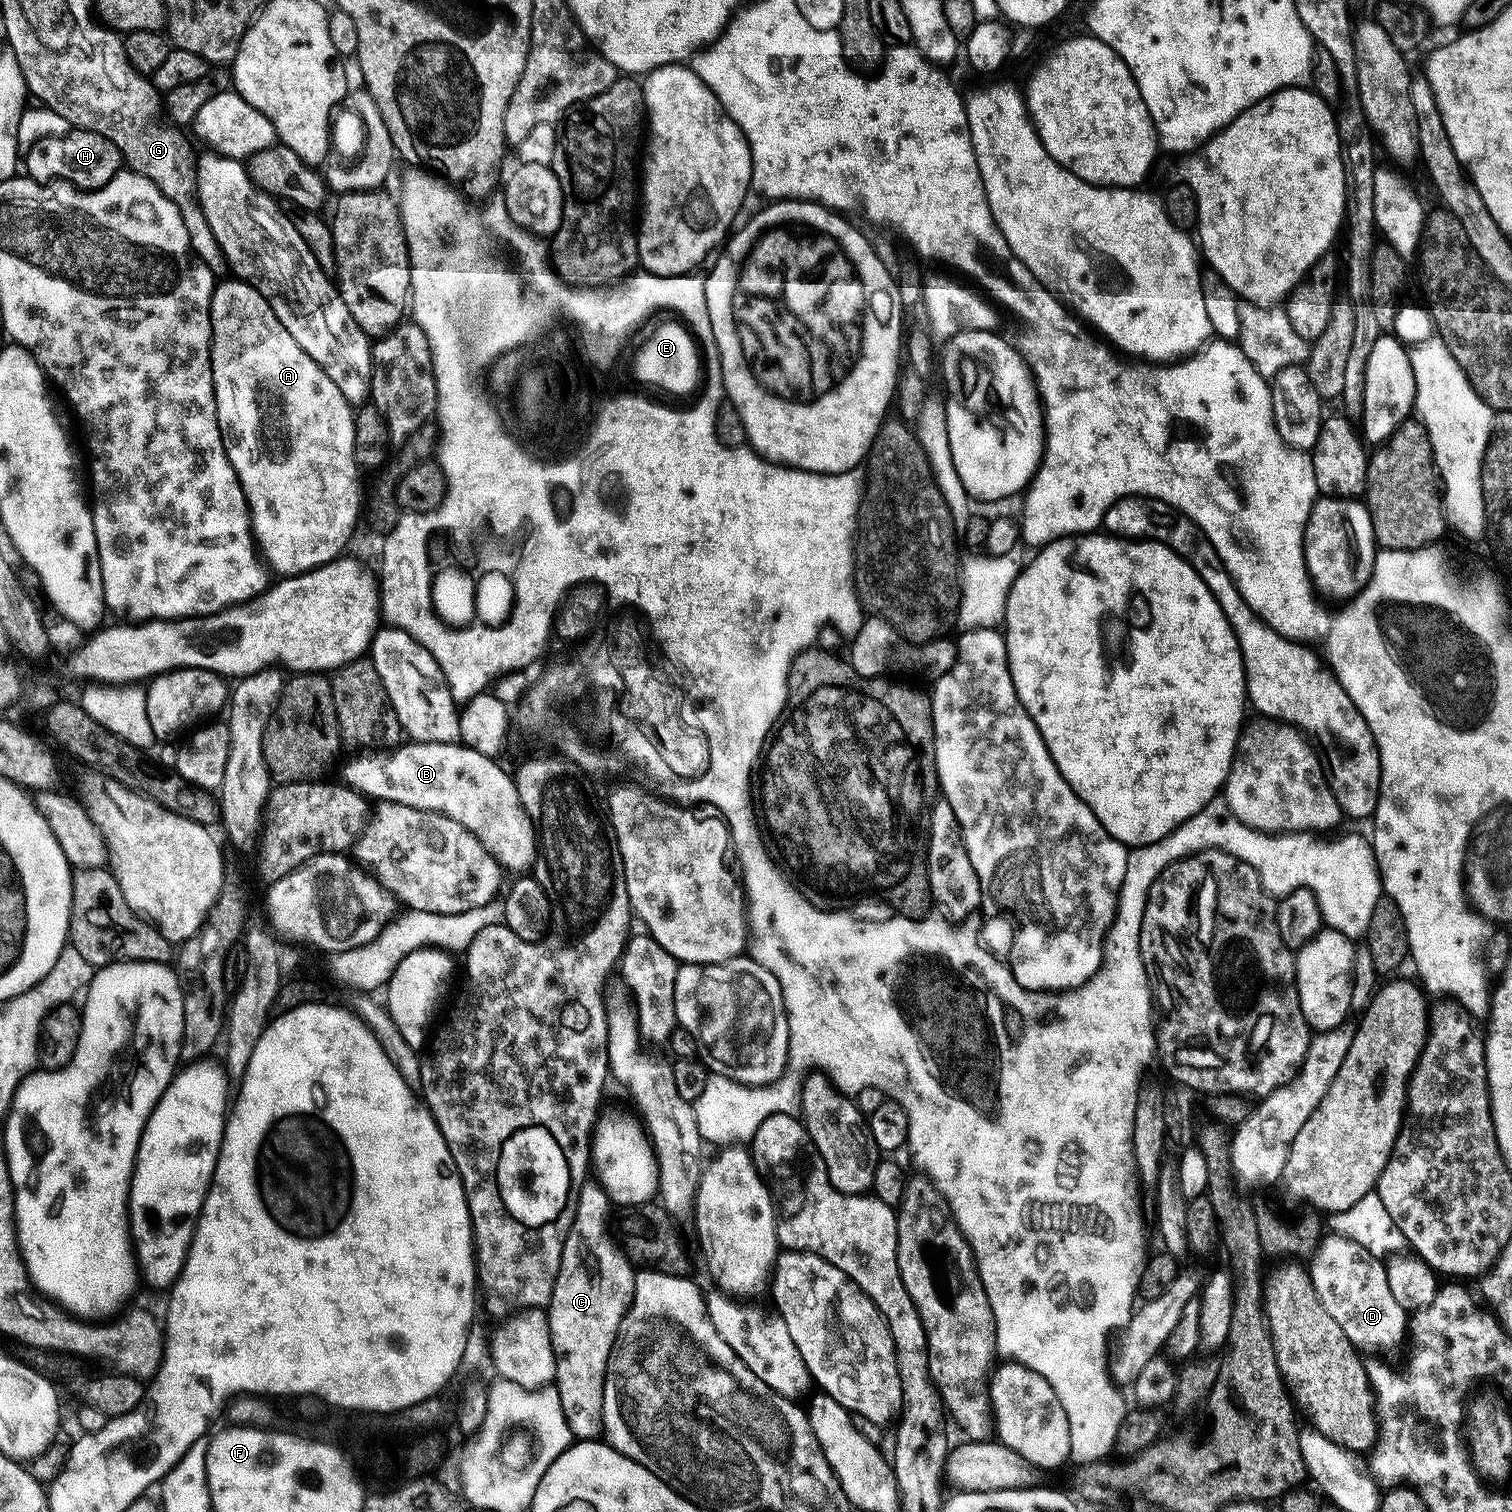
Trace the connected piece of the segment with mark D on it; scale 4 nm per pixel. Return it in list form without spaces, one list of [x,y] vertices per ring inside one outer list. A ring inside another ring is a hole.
[[[1335,1234],[1321,1235],[1315,1248],[1310,1263],[1312,1285],[1322,1306],[1326,1306],[1326,1314],[1342,1326],[1348,1341],[1365,1350],[1390,1348],[1402,1340],[1406,1334],[1406,1310],[1394,1302],[1384,1264],[1378,1257],[1358,1246],[1358,1242]]]

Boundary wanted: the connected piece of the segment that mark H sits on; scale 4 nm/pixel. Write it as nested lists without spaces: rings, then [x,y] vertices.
[[[71,130],[64,136],[42,138],[34,143],[27,155],[23,157],[23,171],[39,184],[63,182],[81,190],[101,188],[122,171],[124,155],[120,148],[102,133],[83,130]]]

